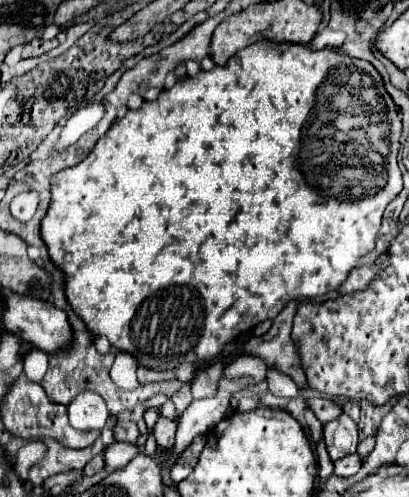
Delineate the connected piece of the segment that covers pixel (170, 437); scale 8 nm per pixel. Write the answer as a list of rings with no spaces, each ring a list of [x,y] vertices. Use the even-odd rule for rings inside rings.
[[[159,418],[155,428],[155,438],[157,438],[157,444],[161,448],[171,448],[175,444],[175,432],[177,432],[177,422],[175,420],[169,420],[169,418]]]

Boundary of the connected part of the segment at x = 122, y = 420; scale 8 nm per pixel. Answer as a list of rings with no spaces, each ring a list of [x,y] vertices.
[[[129,412],[119,414],[119,424],[115,426],[115,438],[121,442],[129,442],[129,444],[137,444],[139,438],[139,428],[137,424],[129,418]]]

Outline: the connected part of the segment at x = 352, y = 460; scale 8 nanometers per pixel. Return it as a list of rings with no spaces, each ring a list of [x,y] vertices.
[[[357,454],[335,460],[333,464],[335,464],[335,476],[341,476],[341,478],[349,478],[349,476],[357,474],[357,470],[361,468],[361,460],[359,460]]]

